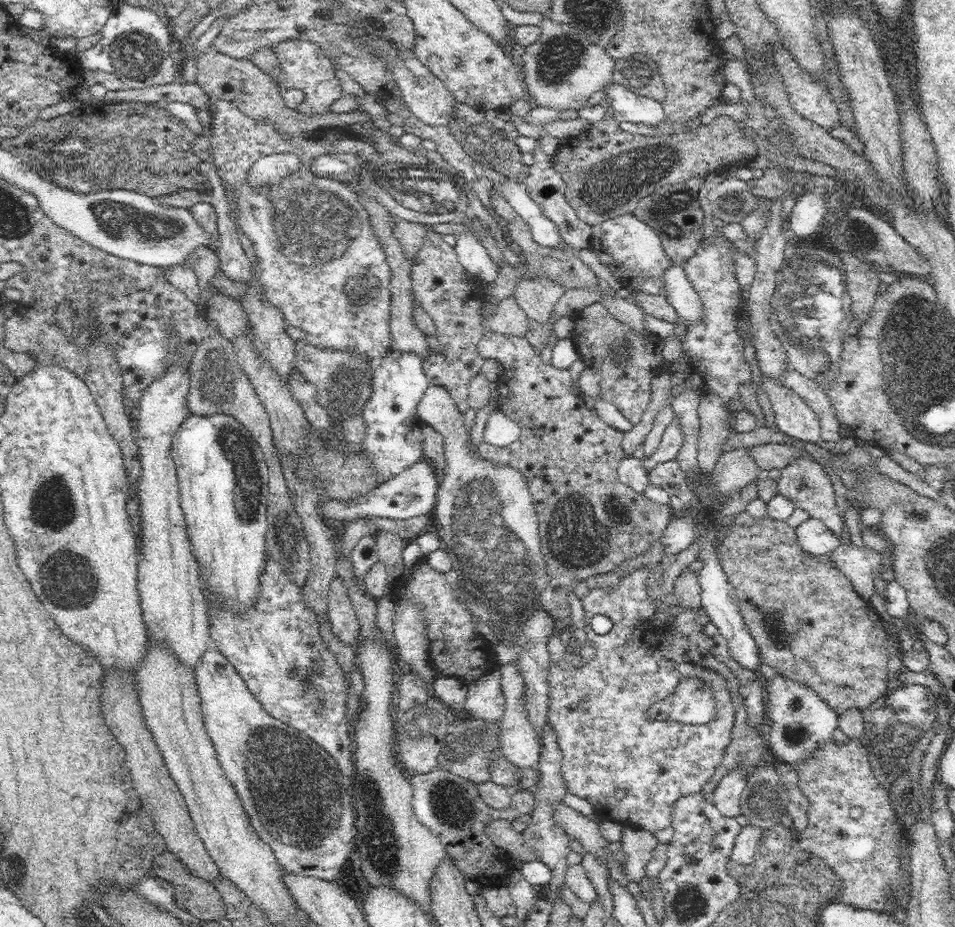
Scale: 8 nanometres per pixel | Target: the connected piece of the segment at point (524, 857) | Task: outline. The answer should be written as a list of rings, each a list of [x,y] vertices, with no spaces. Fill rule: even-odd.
[[[500,818],[500,820],[490,822],[486,826],[486,830],[488,837],[492,839],[492,843],[501,848],[510,859],[520,860],[524,863],[539,860],[538,853],[526,845],[523,833],[516,831],[511,822],[506,819]]]

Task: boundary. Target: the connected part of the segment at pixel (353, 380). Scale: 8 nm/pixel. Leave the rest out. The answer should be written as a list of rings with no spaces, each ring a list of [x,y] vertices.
[[[305,339],[294,342],[295,369],[300,371],[308,382],[316,386],[318,403],[328,411],[333,422],[352,422],[355,414],[362,410],[372,388],[373,369],[370,361],[348,349],[325,349],[314,346]]]

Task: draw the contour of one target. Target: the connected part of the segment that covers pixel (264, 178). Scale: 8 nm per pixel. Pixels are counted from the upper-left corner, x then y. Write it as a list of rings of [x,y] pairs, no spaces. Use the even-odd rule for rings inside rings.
[[[292,152],[264,155],[247,172],[247,183],[256,192],[278,187],[288,174],[300,170],[301,161]]]

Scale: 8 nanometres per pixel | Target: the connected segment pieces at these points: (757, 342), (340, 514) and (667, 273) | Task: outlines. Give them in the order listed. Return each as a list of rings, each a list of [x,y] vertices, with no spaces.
[[[774,198],[769,200],[766,206],[766,228],[762,230],[761,237],[756,242],[756,261],[755,277],[752,286],[749,288],[749,298],[746,302],[746,312],[750,315],[750,339],[755,347],[756,361],[760,371],[772,379],[778,379],[785,371],[787,365],[787,352],[780,342],[780,339],[774,333],[772,325],[770,325],[770,316],[772,314],[771,303],[774,292],[776,292],[776,278],[778,270],[780,270],[786,255],[790,251],[791,243],[789,237],[782,235],[782,218],[780,217],[782,200]]]
[[[422,458],[411,464],[396,476],[383,482],[366,497],[359,497],[354,501],[338,503],[325,499],[322,506],[318,506],[318,515],[322,519],[350,522],[359,518],[382,517],[387,519],[408,520],[417,516],[432,515],[435,509],[440,477],[430,459]]]
[[[674,261],[672,268],[664,270],[665,297],[676,309],[676,314],[685,326],[694,326],[704,314],[701,296],[692,288],[685,275],[684,263]]]

